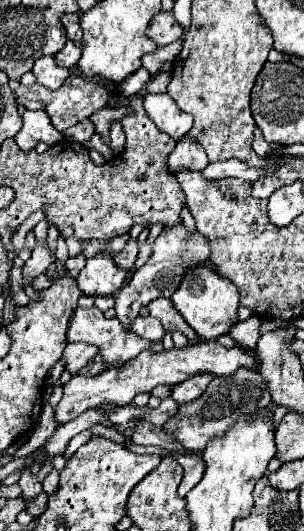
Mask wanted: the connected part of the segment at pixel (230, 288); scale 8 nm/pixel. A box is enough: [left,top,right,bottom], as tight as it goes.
[171,266,239,340]

